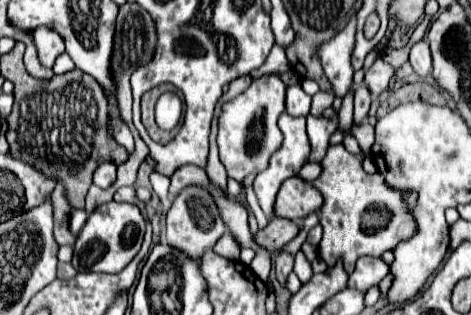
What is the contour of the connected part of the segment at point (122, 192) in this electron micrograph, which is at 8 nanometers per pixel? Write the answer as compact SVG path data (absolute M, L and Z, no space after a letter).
M125 186L125 188L119 188L119 190L115 192L115 200L133 202L133 204L137 204L137 206L143 210L143 214L145 214L145 204L143 204L143 202L139 202L139 200L135 198L135 188L133 188L133 186Z

